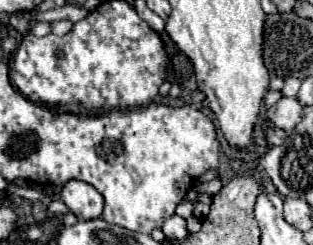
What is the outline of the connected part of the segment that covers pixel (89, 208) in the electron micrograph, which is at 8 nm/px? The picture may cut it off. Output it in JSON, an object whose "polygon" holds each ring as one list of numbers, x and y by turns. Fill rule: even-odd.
{"polygon":[[80,180,66,182,62,186,60,198,76,214,78,220,94,220,102,216,104,198,94,186,86,182,80,182]]}

